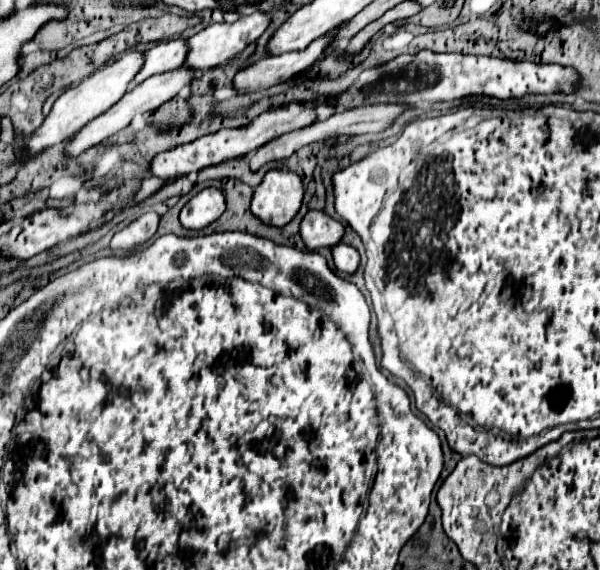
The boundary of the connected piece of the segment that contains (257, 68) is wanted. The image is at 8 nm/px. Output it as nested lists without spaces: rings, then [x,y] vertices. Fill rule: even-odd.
[[[344,23],[332,27],[330,31],[326,31],[318,39],[314,39],[302,51],[288,51],[288,53],[282,53],[282,55],[274,55],[274,57],[256,61],[250,67],[240,69],[234,77],[234,87],[246,89],[246,91],[268,89],[272,85],[278,85],[282,81],[292,79],[294,75],[306,71],[308,67],[312,67],[316,63],[316,59],[320,59],[324,49],[334,43],[334,37],[336,37],[336,33],[342,25]]]

